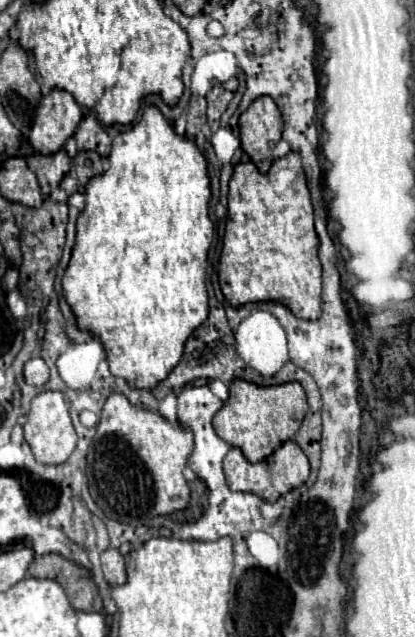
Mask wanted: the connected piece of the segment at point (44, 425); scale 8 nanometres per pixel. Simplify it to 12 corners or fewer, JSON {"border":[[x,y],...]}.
{"border":[[61,392],[31,400],[25,440],[41,464],[63,464],[77,446]]}

